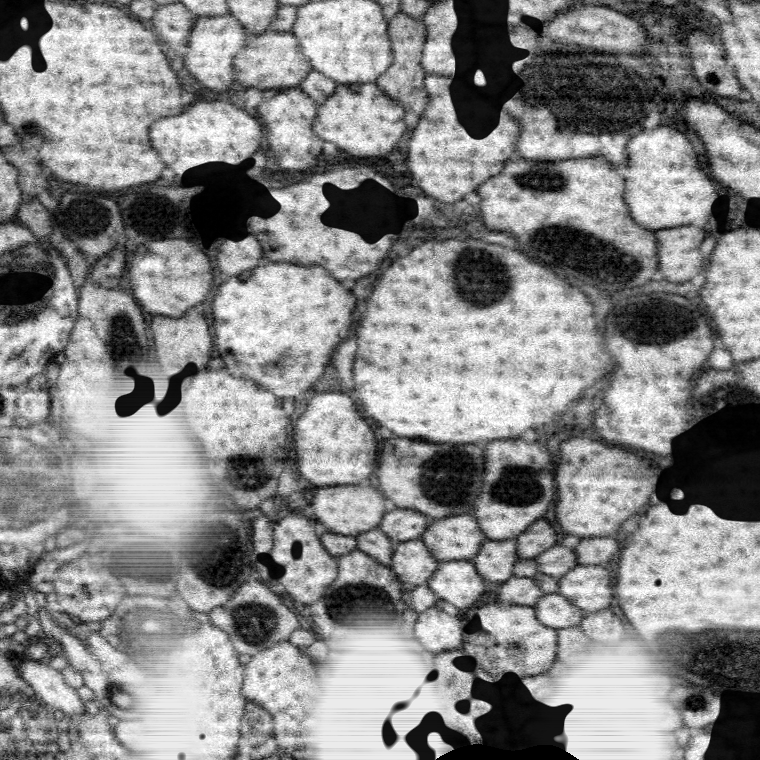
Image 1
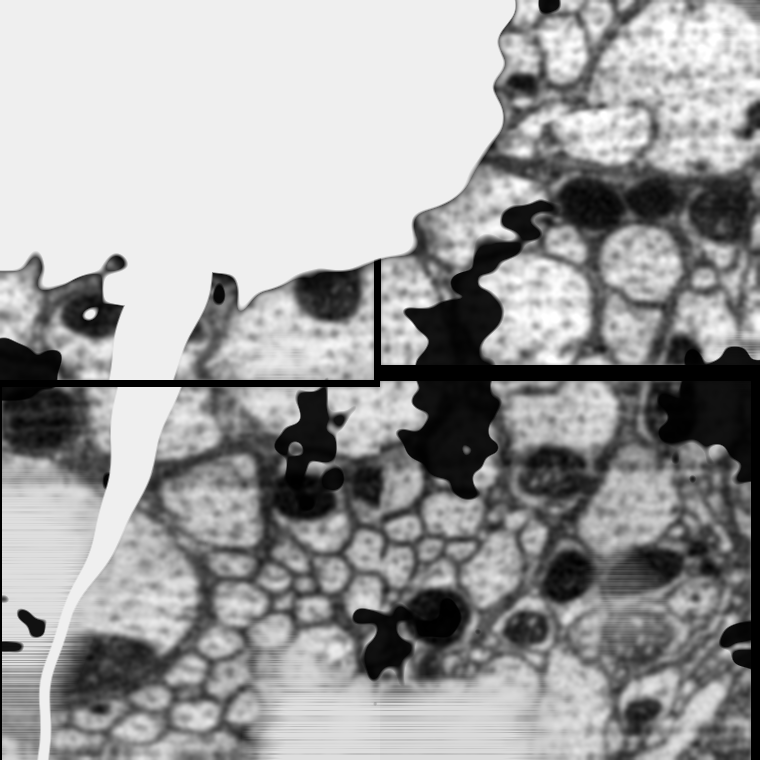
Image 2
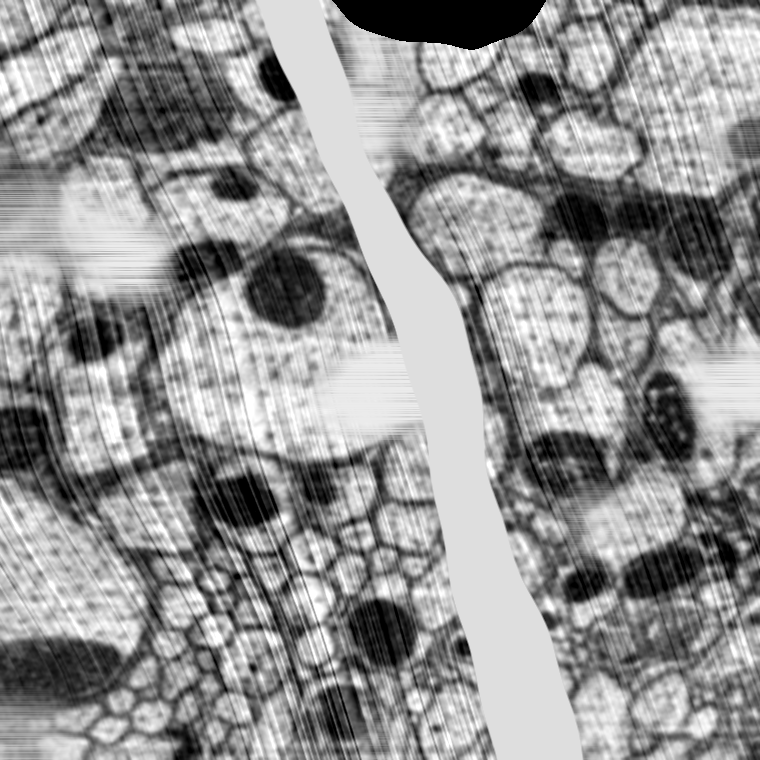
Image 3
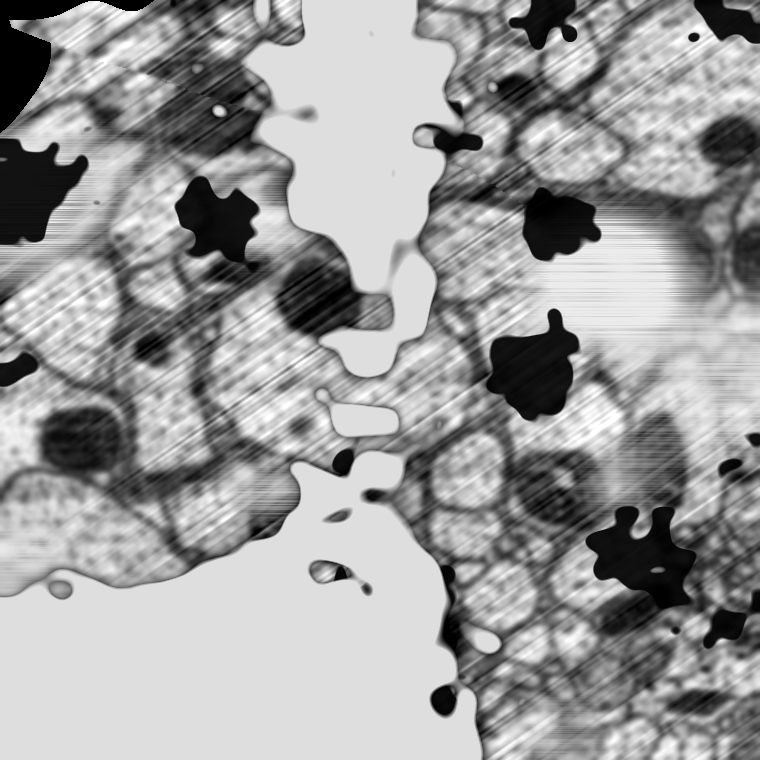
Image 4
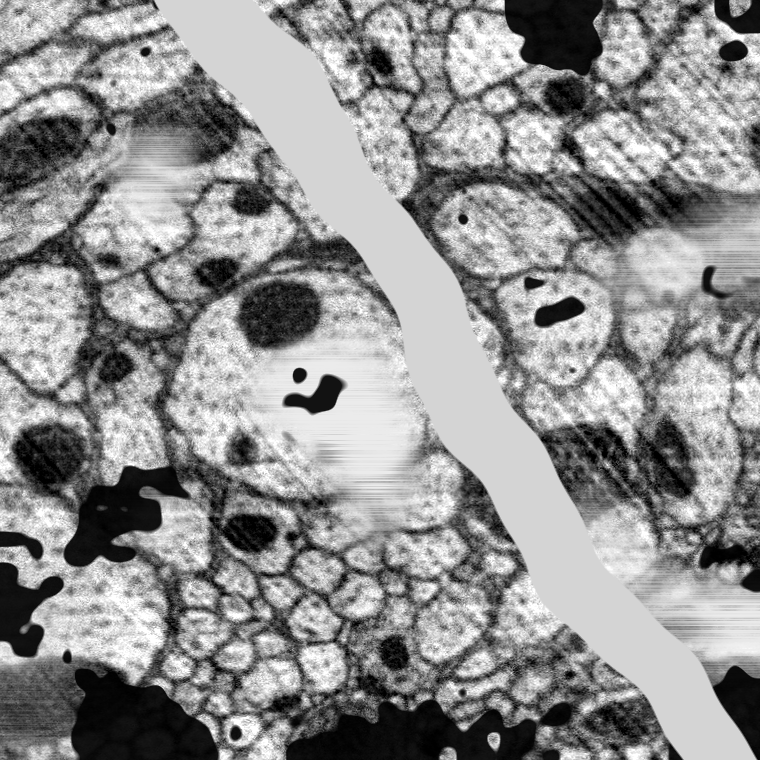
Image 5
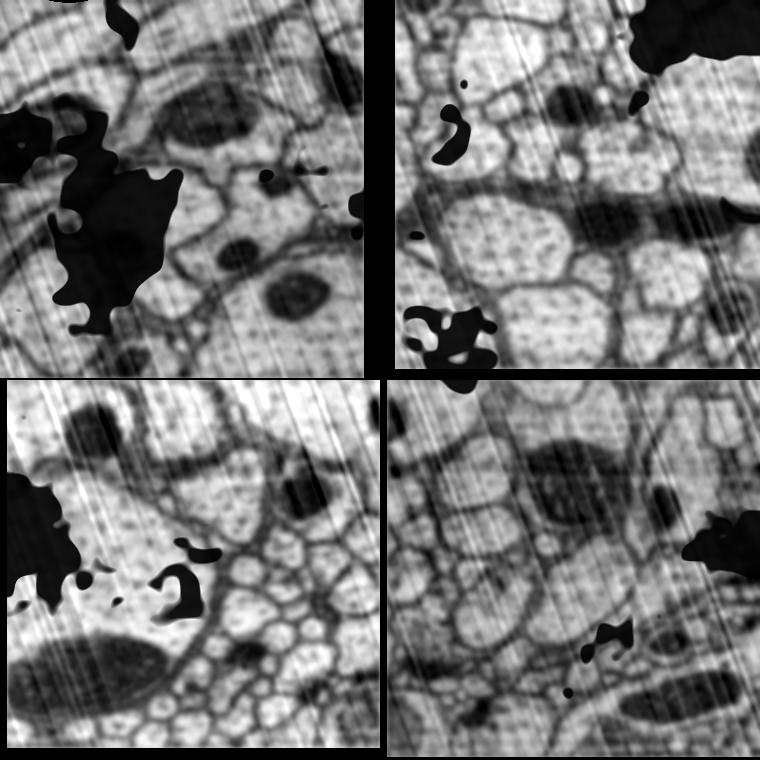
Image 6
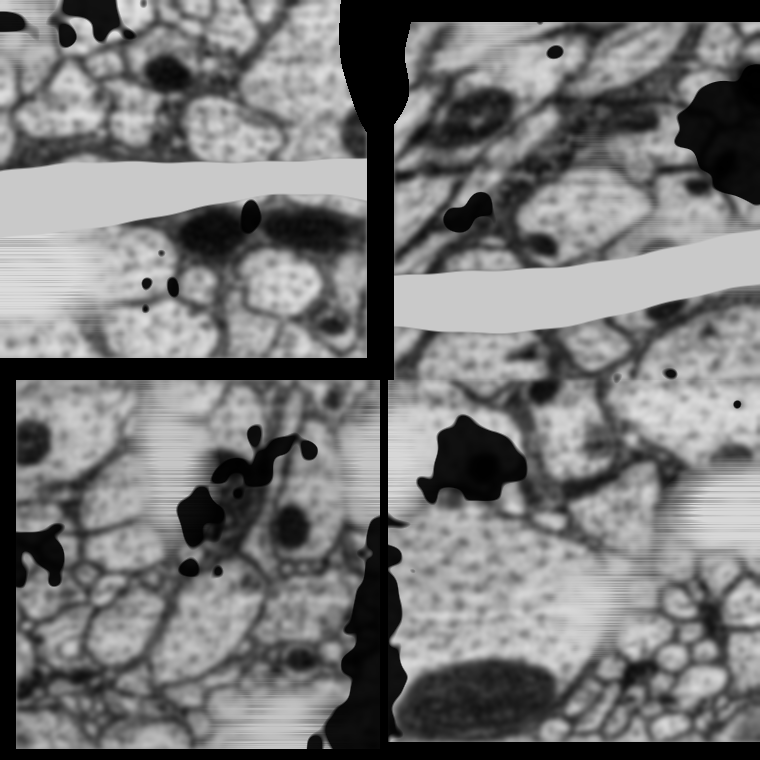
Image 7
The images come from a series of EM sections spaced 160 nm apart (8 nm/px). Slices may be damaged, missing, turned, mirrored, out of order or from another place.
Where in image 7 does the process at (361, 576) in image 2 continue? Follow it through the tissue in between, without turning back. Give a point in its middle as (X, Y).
(748, 605)

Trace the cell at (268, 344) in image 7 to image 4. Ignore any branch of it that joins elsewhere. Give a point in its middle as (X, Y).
(627, 358)

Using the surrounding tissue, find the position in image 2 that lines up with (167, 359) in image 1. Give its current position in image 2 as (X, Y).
(635, 344)

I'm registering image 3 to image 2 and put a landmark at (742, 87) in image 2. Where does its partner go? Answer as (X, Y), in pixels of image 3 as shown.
(723, 101)

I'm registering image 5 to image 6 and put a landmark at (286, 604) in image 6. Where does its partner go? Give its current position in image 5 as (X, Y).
(255, 632)

